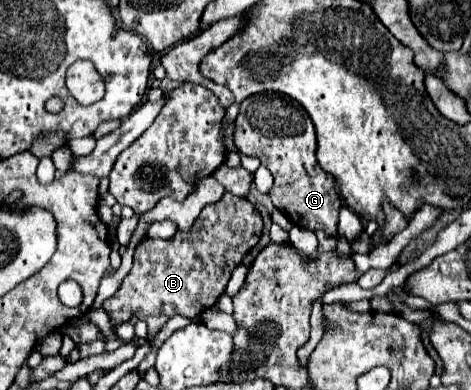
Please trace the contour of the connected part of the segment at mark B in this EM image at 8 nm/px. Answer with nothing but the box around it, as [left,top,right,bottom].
[102,194,262,340]

